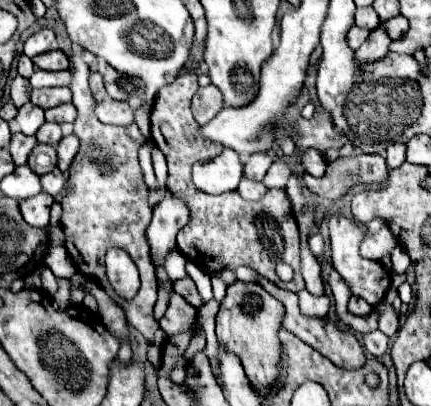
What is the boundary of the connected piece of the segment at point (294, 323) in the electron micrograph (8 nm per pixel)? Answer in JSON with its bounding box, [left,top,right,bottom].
[260,278,366,370]

